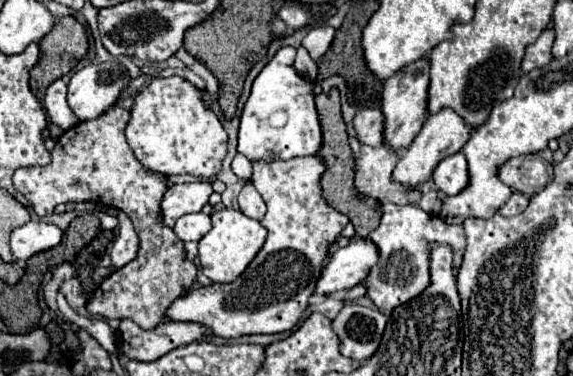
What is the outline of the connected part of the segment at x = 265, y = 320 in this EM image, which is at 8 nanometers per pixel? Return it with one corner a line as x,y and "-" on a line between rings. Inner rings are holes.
305,156
291,160
255,160
251,184
257,188
257,192
267,204
267,214
261,224
269,232
261,252
247,266
245,274
237,278
237,282
195,288
185,294
185,298
173,302
173,306
169,306
167,310
167,316
179,322
199,322
221,338
239,338
245,334
277,334
293,330
299,324
303,312
307,310
309,298
315,294
315,286
331,244
339,240
341,230
349,224
349,218
331,208
323,198
321,176
325,170
327,166
321,156

